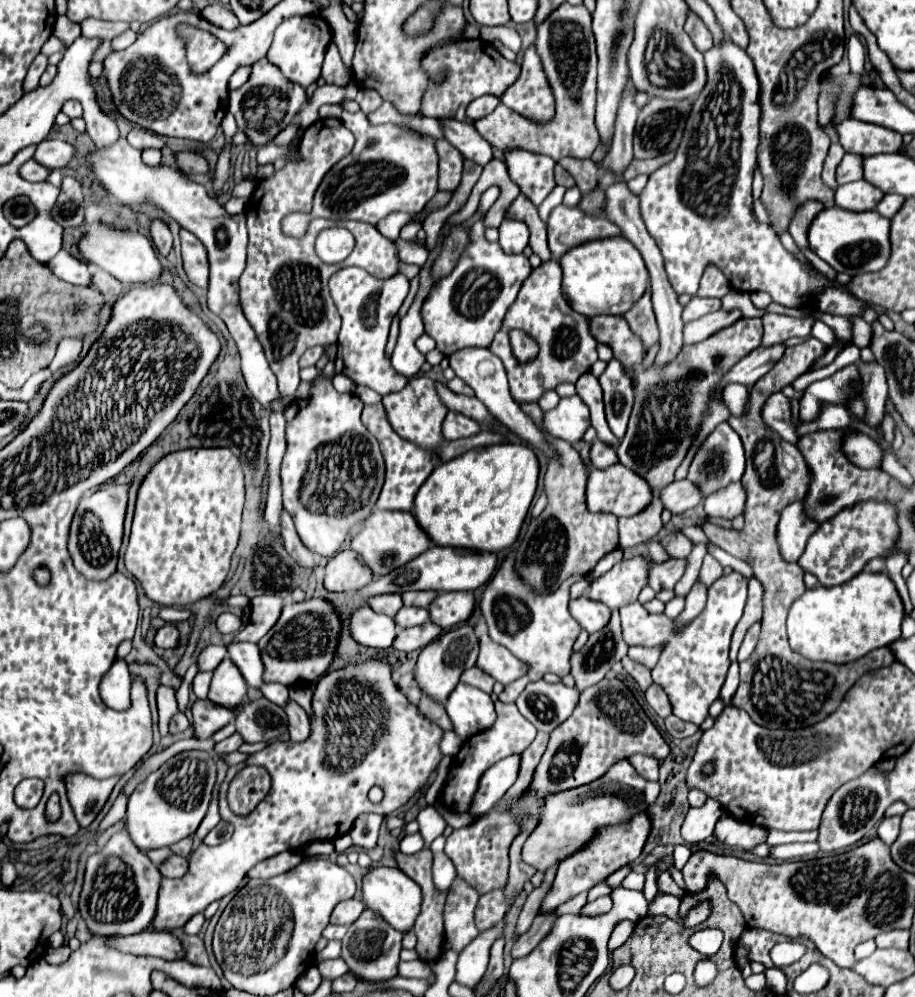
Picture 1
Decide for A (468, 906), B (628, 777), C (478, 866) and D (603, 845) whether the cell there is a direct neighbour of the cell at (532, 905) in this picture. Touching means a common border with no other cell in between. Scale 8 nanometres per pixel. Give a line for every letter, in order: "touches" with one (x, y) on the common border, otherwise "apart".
A: apart
B: touches (550, 866)
C: apart
D: touches (550, 888)

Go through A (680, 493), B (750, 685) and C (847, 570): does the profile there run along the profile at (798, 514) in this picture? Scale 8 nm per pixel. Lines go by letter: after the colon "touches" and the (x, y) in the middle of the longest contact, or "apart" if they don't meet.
A: apart
B: touches (776, 532)
C: touches (807, 541)

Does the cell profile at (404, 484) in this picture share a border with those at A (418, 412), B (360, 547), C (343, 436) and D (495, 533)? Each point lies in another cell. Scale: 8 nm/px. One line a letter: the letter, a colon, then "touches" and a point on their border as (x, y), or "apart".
A: touches (407, 439)
B: touches (393, 509)
C: touches (380, 451)
D: touches (421, 485)

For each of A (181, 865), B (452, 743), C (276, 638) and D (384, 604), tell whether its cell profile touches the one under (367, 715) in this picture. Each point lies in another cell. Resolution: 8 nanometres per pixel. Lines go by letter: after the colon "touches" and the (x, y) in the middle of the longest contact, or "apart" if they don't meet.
A: touches (183, 875)
B: touches (440, 744)
C: touches (321, 675)
D: apart

